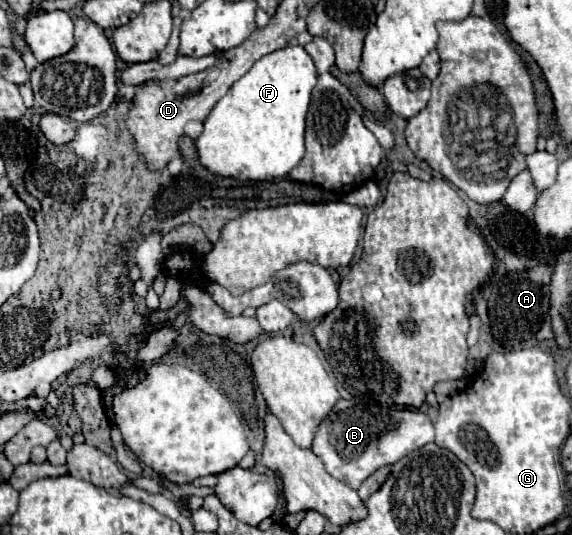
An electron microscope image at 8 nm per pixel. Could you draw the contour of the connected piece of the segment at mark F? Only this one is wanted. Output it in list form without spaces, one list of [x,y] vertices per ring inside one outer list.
[[[288,45],[258,59],[220,99],[196,139],[198,159],[214,175],[264,181],[288,175],[304,157],[304,117],[318,73],[300,45]]]

